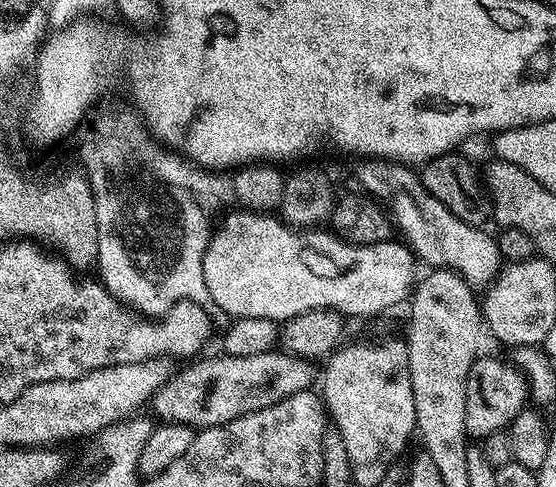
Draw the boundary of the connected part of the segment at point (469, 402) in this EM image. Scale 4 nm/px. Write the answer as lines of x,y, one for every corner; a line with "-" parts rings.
479,355
472,363
466,380
464,399
464,427
467,438
484,439
493,433
501,433
516,419
521,409
528,405
528,382
521,369
509,360

